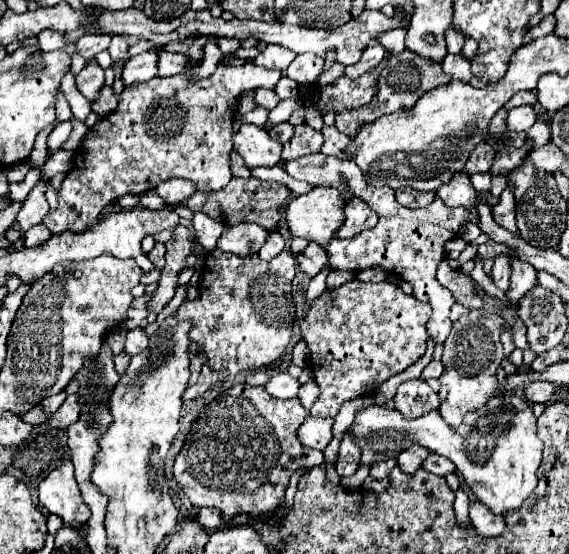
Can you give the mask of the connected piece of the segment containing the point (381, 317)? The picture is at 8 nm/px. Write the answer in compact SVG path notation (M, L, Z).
M354 279L340 287L326 289L318 299L314 299L300 323L300 335L308 343L310 363L316 373L316 383L320 385L320 397L314 401L310 415L336 417L346 401L354 401L366 393L376 391L380 383L416 363L426 351L426 323L430 319L430 311L432 309L428 303L418 301L414 295L406 295L398 285L388 281L368 283Z

